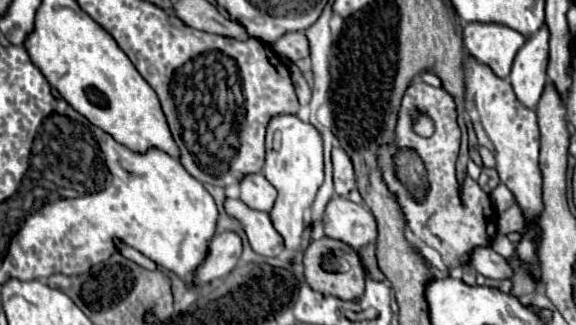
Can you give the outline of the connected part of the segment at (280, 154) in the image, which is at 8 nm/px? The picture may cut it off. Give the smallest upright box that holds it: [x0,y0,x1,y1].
[262,115,324,249]

